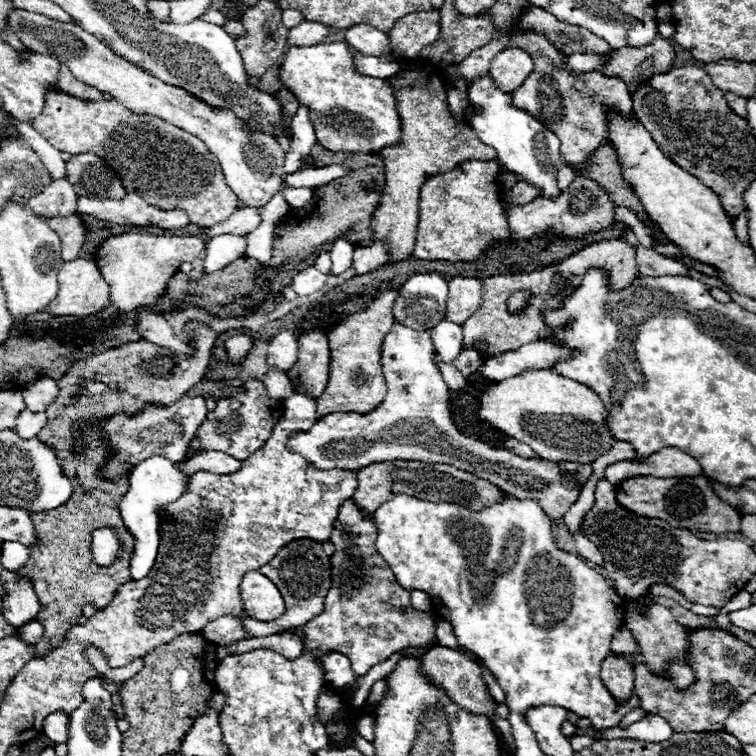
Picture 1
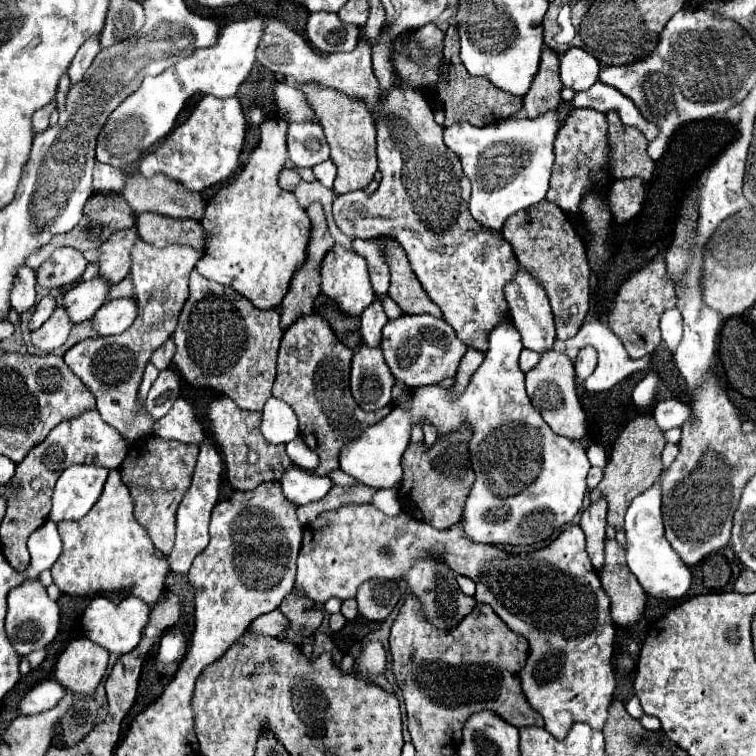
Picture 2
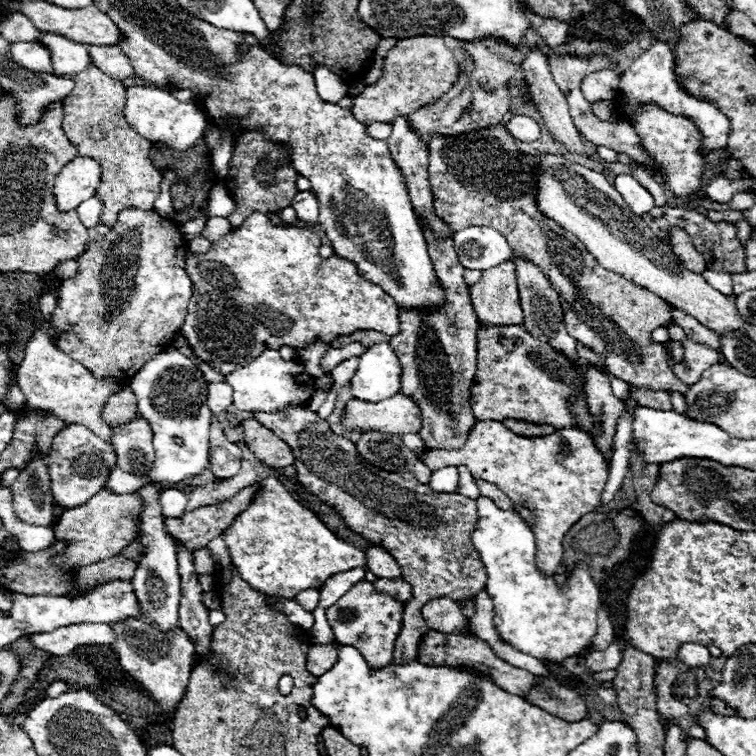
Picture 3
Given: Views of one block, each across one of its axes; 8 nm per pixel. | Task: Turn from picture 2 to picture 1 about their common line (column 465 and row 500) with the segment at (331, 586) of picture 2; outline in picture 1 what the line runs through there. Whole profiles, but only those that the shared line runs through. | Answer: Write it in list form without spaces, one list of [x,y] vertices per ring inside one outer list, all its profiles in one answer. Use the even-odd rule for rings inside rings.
[[[394,322],[392,330],[384,336],[382,342],[382,354],[380,354],[380,364],[384,370],[384,376],[388,380],[388,394],[386,400],[372,412],[368,414],[354,414],[354,412],[334,412],[324,418],[320,418],[310,430],[296,432],[290,436],[286,446],[292,452],[298,452],[314,464],[314,468],[330,470],[330,468],[342,468],[342,470],[360,470],[362,466],[368,466],[372,462],[380,460],[422,460],[422,462],[442,462],[442,464],[452,464],[456,468],[468,470],[480,478],[490,480],[498,488],[502,488],[510,496],[518,496],[522,500],[538,500],[540,508],[550,518],[562,518],[568,508],[576,502],[582,486],[586,480],[592,476],[592,466],[590,464],[580,464],[580,462],[548,462],[548,460],[536,460],[536,458],[520,458],[508,450],[502,448],[492,448],[480,440],[464,436],[450,412],[450,390],[436,366],[434,360],[436,348],[432,344],[432,332],[430,330],[414,330],[408,326],[402,326]]]

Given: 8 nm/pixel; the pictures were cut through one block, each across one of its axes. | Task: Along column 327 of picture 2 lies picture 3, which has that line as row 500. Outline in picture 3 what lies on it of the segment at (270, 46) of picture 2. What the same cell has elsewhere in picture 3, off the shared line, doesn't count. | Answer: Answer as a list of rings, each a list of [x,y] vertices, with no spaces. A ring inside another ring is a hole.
[[[68,424],[66,428],[62,428],[62,432],[54,436],[48,460],[50,460],[52,496],[54,496],[54,502],[64,508],[82,506],[94,494],[104,490],[110,468],[116,464],[114,448],[82,424]]]

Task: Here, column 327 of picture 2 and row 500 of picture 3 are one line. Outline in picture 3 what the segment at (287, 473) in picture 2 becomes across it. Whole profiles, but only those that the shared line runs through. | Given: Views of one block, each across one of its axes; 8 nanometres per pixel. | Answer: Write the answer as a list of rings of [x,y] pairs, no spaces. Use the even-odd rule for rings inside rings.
[[[478,498],[478,522],[476,530],[472,532],[472,544],[480,554],[481,560],[488,574],[488,594],[494,602],[494,626],[500,632],[500,638],[510,642],[514,648],[518,648],[524,654],[530,654],[538,660],[550,660],[560,662],[566,656],[578,654],[580,648],[590,646],[594,634],[596,634],[596,620],[598,620],[598,606],[600,606],[600,592],[594,584],[592,576],[588,574],[586,566],[580,564],[576,570],[568,576],[568,586],[558,588],[554,578],[540,576],[534,552],[536,552],[536,538],[530,526],[524,522],[524,518],[516,510],[500,510],[492,500]]]

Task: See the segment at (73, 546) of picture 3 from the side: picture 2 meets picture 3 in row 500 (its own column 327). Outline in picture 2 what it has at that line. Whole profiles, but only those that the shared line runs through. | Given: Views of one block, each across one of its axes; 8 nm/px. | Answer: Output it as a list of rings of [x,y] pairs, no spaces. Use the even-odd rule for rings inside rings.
[[[316,82],[302,84],[300,90],[306,96],[308,106],[316,114],[320,126],[324,128],[326,140],[330,144],[330,158],[336,162],[338,176],[334,182],[336,194],[346,194],[354,190],[364,190],[368,182],[372,182],[374,172],[378,170],[378,158],[376,158],[376,126],[372,120],[372,112],[368,110],[366,102],[360,98],[350,98],[348,94],[342,94],[340,90],[324,88]]]

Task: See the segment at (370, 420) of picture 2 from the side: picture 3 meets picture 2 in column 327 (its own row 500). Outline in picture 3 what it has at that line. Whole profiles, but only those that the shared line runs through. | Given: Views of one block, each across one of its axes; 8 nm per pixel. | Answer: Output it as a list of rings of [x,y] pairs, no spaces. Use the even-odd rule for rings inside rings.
[[[288,408],[278,414],[256,412],[254,418],[266,428],[270,428],[286,444],[290,444],[294,452],[298,482],[302,482],[310,494],[314,494],[328,506],[336,508],[336,512],[342,516],[348,528],[358,532],[370,544],[376,544],[388,550],[400,564],[404,580],[412,586],[412,602],[404,604],[404,622],[394,648],[394,664],[416,662],[420,642],[424,634],[428,632],[428,626],[424,626],[424,618],[422,618],[422,606],[435,598],[450,598],[460,604],[459,602],[476,598],[476,594],[484,590],[486,586],[484,564],[470,540],[474,524],[476,524],[476,500],[470,500],[462,494],[434,492],[430,486],[420,484],[416,476],[410,472],[386,472],[386,470],[374,468],[370,462],[366,462],[358,454],[354,442],[334,434],[328,428],[328,422],[308,408]]]

